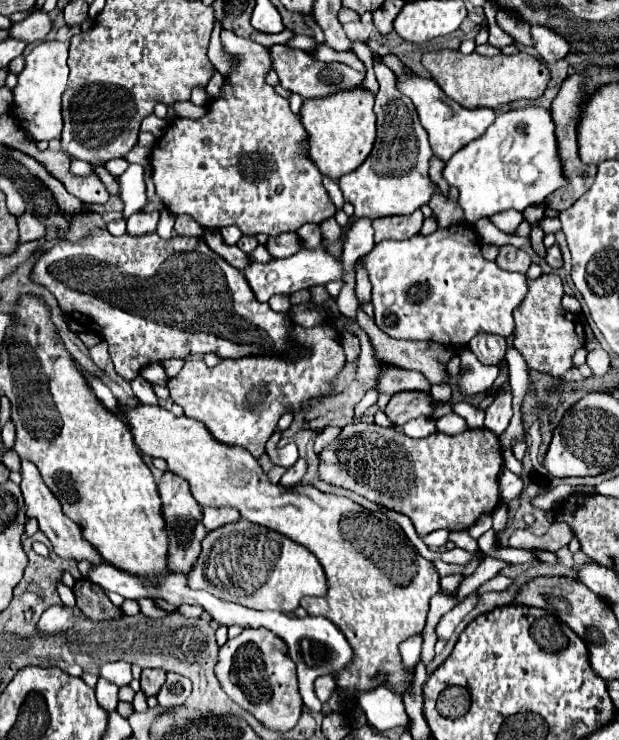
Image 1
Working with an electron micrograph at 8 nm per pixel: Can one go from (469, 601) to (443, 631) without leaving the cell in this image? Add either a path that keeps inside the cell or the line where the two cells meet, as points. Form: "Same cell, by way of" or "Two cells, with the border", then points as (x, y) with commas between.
Same cell, by way of (446, 623)

